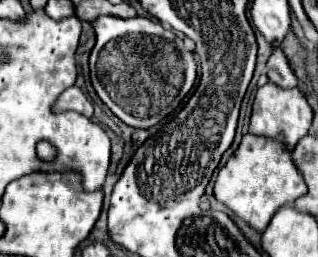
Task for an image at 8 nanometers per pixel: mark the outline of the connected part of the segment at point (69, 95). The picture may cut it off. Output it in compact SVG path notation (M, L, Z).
M74 85L70 89L66 89L54 103L54 111L76 111L84 117L92 117L94 109L92 103L84 97L84 93Z

